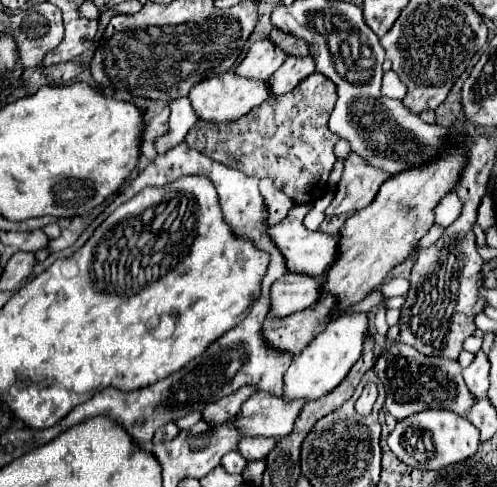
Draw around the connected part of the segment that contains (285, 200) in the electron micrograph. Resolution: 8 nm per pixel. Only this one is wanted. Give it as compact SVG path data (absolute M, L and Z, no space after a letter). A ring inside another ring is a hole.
M264 178L260 182L260 192L262 192L262 198L264 198L264 204L266 204L266 210L268 210L268 216L266 216L266 224L272 226L272 224L278 224L284 220L286 212L294 206L292 200L282 194L280 190L276 190L272 186L272 182L268 182L268 178Z

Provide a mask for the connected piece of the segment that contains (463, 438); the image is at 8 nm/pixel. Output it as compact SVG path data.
M424 410L398 420L388 436L390 450L408 466L420 470L440 470L448 464L470 458L478 450L478 430L462 416L448 410Z

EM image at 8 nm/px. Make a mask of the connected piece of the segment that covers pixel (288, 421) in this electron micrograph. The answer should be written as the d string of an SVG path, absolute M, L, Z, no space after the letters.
M256 392L240 408L234 426L242 438L284 438L290 434L302 406L284 406L280 396Z

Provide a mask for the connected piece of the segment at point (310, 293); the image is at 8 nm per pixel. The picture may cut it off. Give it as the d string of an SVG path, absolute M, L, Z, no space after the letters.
M284 274L270 288L270 312L278 318L290 316L290 314L296 314L296 312L312 306L318 300L318 296L320 296L320 282L318 280L304 278L304 274Z

